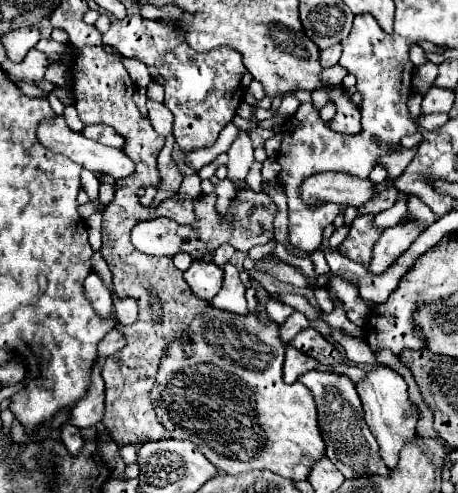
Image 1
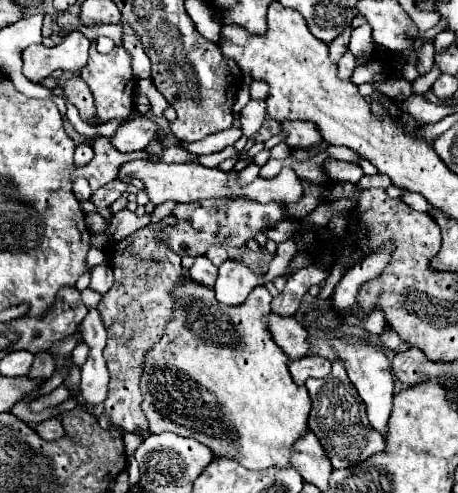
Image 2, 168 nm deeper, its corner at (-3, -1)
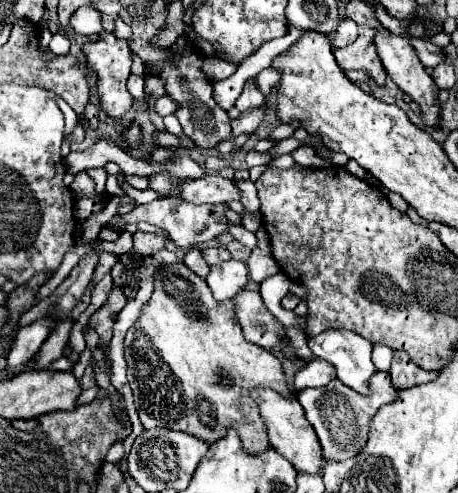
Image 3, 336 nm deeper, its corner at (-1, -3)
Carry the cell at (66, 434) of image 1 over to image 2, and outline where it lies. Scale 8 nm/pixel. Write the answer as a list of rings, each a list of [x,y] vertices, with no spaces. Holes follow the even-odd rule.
[[[58,418],[44,420],[44,422],[40,422],[34,430],[36,430],[44,440],[54,440],[54,438],[62,438],[62,436],[64,436],[64,428],[62,428],[62,424],[60,424]]]

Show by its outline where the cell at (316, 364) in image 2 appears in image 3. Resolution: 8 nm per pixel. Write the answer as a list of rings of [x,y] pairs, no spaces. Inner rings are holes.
[[[310,360],[304,368],[300,368],[294,376],[294,386],[296,392],[302,388],[316,388],[316,386],[324,386],[328,384],[332,378],[336,378],[336,370],[332,368],[332,364],[328,364],[326,360]]]

